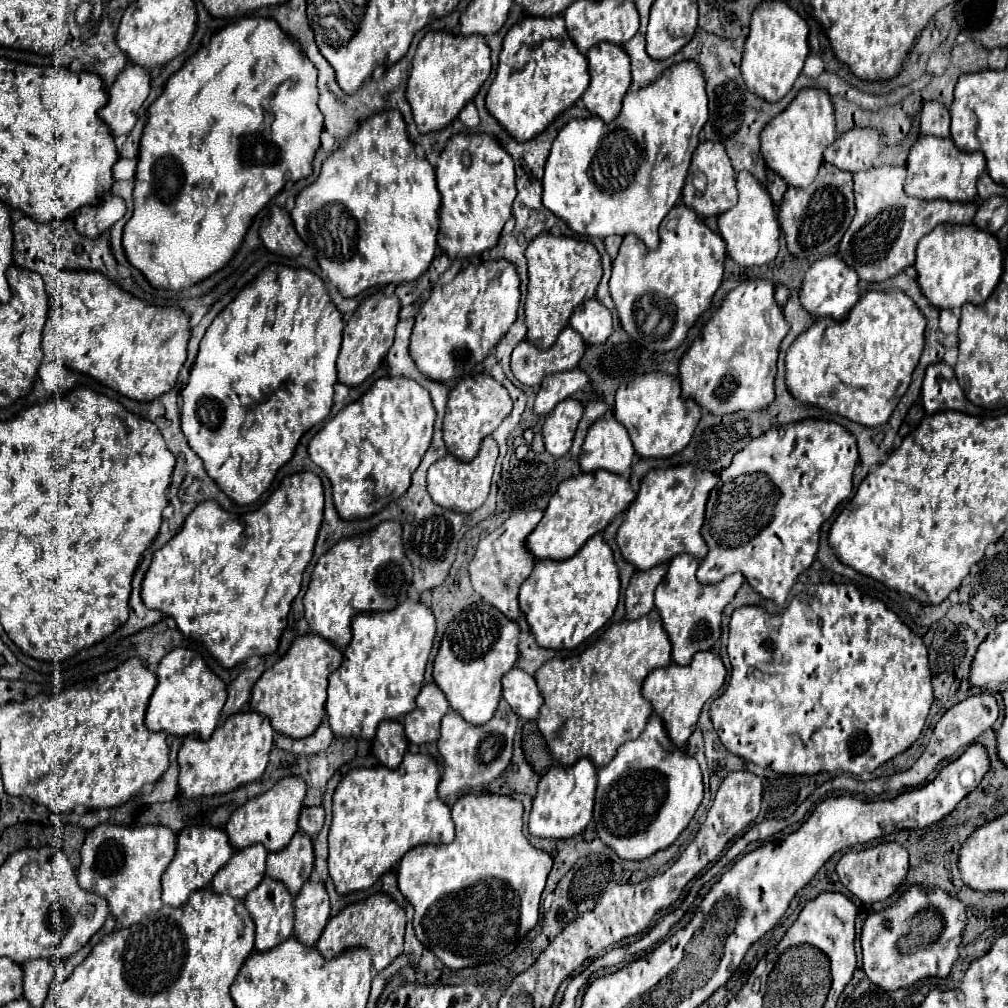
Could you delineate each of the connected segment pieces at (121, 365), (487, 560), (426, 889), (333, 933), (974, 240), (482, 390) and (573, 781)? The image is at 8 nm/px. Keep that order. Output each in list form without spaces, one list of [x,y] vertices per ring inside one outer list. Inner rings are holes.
[[[58,271],[52,281],[46,281],[46,289],[50,295],[50,311],[42,335],[44,361],[64,359],[68,369],[86,373],[134,401],[152,401],[174,387],[178,371],[186,361],[186,345],[190,339],[188,313],[180,307],[150,305],[98,271]]]
[[[530,511],[530,513],[518,513],[504,521],[502,527],[498,527],[494,533],[484,537],[478,547],[476,555],[468,565],[470,581],[474,591],[486,601],[492,603],[496,609],[500,609],[510,621],[518,621],[524,617],[520,605],[518,605],[518,589],[532,573],[532,567],[536,563],[536,557],[526,547],[526,537],[530,531],[540,523],[542,511]]]
[[[462,795],[452,805],[456,837],[444,845],[418,845],[410,849],[398,867],[398,889],[414,905],[414,931],[418,941],[448,969],[498,961],[538,923],[538,905],[552,857],[532,847],[522,833],[522,803],[510,795]]]
[[[376,893],[362,903],[348,905],[336,917],[332,917],[324,927],[316,943],[316,949],[326,959],[330,959],[340,955],[348,947],[366,947],[372,953],[374,969],[382,971],[402,953],[402,943],[404,943],[404,907],[398,905],[390,895]]]
[[[936,225],[932,233],[928,233],[918,243],[916,253],[916,271],[918,271],[918,285],[928,301],[938,309],[960,309],[964,303],[982,303],[1000,281],[1003,272],[1004,254],[992,233],[978,229],[976,225]]]
[[[488,373],[468,375],[456,383],[456,387],[450,391],[446,415],[444,415],[444,443],[448,447],[448,453],[462,461],[470,461],[478,449],[484,437],[492,435],[498,425],[510,415],[512,411],[512,399],[502,383],[492,379]]]
[[[582,757],[574,765],[556,765],[538,783],[538,795],[532,803],[532,813],[528,821],[528,831],[534,837],[566,839],[582,833],[592,821],[596,793],[596,767],[590,759]]]

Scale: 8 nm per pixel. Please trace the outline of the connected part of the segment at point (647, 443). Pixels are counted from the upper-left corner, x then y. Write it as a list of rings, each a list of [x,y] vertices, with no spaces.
[[[652,371],[618,387],[614,415],[626,427],[640,457],[670,457],[688,445],[702,417],[702,407],[680,395],[678,377],[664,371]]]

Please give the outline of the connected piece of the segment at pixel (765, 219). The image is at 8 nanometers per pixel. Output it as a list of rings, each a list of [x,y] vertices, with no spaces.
[[[740,171],[736,179],[738,179],[738,203],[718,219],[720,235],[734,263],[744,267],[766,265],[774,261],[780,247],[780,225],[776,219],[774,203],[766,187],[754,175]]]

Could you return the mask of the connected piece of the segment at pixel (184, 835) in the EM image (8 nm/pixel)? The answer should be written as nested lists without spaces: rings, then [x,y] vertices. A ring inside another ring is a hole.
[[[186,827],[178,835],[176,855],[162,875],[162,901],[166,905],[178,907],[184,905],[192,893],[210,885],[214,873],[222,869],[232,857],[234,849],[226,837],[226,831],[220,827]]]

